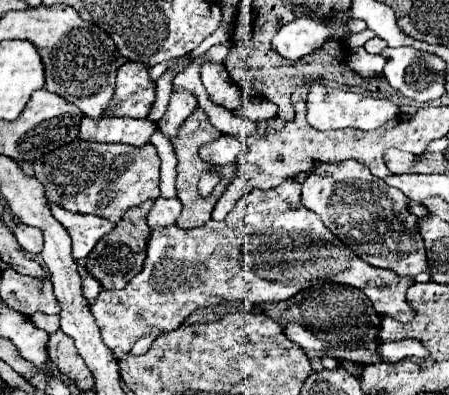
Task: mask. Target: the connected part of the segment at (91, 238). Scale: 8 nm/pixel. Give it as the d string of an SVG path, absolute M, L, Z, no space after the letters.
M52 206L52 214L68 230L72 238L72 258L74 260L86 258L90 250L96 246L96 242L114 228L114 224L104 218L98 218L92 214L70 214L68 210L60 206Z

